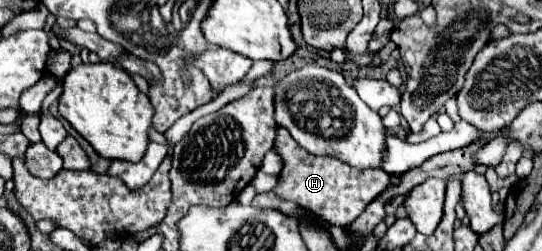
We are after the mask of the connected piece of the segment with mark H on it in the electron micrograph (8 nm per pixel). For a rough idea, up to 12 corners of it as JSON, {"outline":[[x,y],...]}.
{"outline":[[285,127],[275,195],[353,223],[387,189],[383,169],[351,169],[301,149]]}

